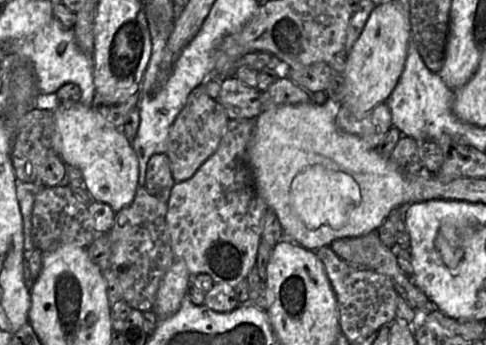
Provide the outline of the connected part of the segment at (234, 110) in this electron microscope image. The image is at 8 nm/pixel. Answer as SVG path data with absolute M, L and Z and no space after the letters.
M235 76L221 81L217 101L225 109L229 119L256 118L262 111L260 91L250 87Z

